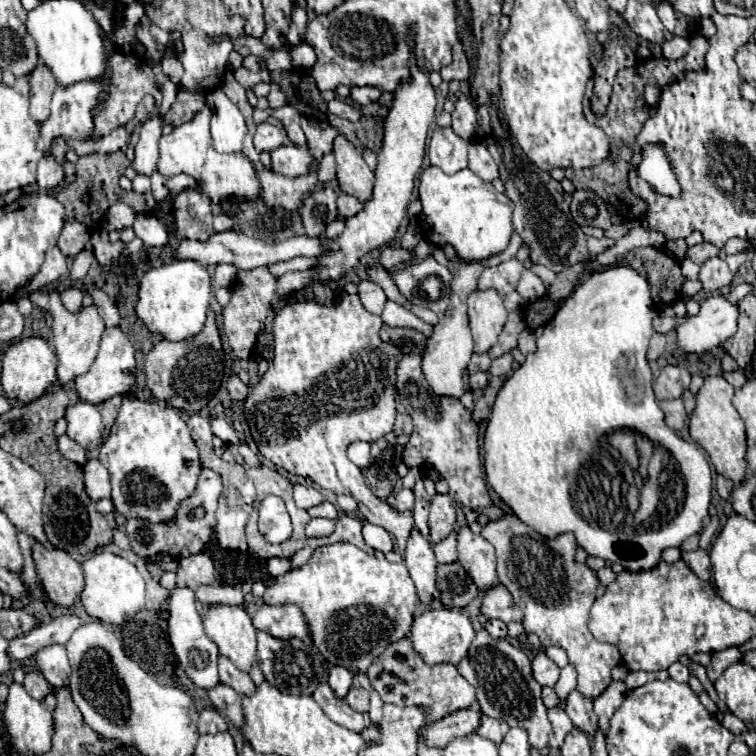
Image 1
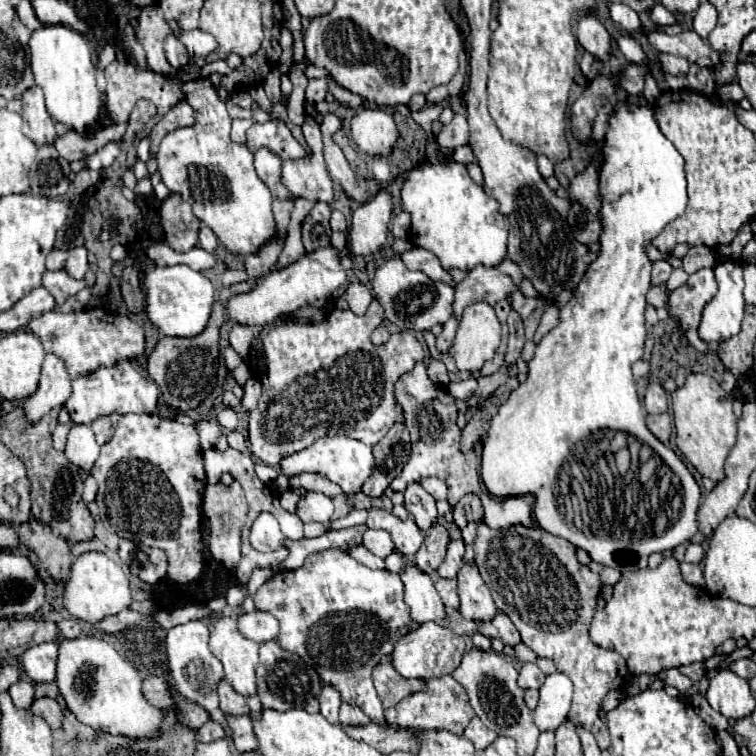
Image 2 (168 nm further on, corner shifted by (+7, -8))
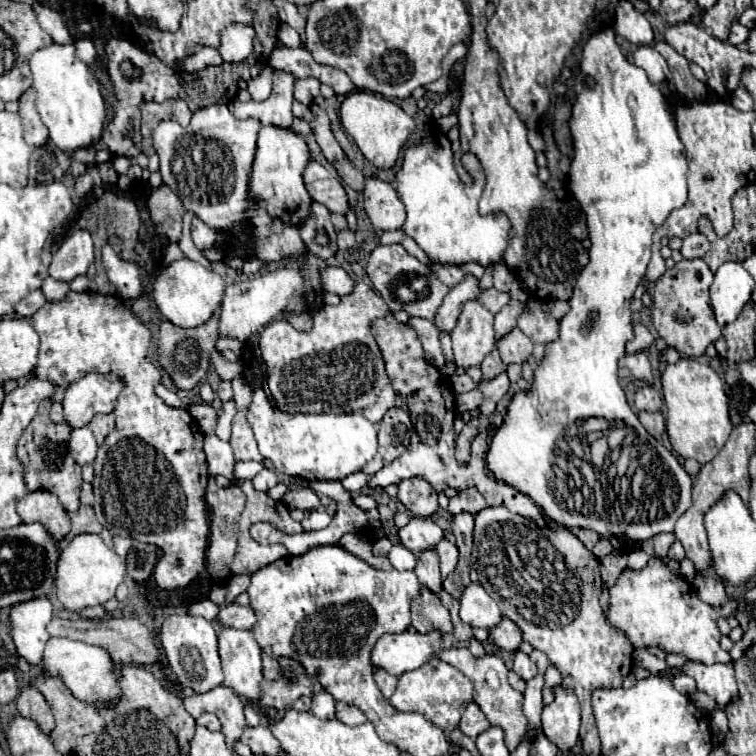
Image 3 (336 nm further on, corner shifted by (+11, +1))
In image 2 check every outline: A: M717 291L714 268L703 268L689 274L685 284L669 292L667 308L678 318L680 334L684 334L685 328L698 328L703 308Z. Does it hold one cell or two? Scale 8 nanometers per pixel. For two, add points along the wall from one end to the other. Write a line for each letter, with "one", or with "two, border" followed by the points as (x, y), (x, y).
A: one

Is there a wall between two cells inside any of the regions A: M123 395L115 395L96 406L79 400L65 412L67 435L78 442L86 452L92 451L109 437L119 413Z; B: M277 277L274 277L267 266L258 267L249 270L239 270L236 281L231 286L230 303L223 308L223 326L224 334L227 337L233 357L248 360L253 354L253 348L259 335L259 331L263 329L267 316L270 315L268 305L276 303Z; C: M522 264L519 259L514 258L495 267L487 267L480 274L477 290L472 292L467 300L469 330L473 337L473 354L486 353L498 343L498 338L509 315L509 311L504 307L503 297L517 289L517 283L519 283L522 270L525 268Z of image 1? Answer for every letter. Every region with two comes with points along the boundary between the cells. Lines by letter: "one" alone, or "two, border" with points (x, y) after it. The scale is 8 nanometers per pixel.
A: two, border (98, 406), (100, 413), (100, 436), (103, 439)
B: one
C: two, border (477, 290), (493, 288), (502, 297)

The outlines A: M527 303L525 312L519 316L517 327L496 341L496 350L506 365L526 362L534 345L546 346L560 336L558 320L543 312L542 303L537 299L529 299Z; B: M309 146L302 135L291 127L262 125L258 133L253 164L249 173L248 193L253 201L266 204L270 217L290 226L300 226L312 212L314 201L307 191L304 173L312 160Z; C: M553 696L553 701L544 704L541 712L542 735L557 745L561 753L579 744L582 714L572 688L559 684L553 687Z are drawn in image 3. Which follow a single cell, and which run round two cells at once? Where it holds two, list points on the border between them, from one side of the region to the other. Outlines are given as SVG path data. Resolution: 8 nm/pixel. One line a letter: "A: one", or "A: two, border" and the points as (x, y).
A: two, border (518, 326), (518, 329), (534, 344)
B: one
C: one

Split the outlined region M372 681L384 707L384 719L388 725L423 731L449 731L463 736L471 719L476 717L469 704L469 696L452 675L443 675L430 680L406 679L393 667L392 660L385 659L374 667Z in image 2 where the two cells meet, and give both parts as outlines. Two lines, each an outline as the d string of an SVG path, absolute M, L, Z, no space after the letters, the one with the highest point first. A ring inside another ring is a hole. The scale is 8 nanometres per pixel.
M385 659L374 667L372 681L384 709L396 706L397 703L408 698L409 695L428 690L426 680L406 679L396 671L390 659Z
M443 675L435 679L426 680L428 690L409 695L389 709L384 709L386 724L401 728L417 728L423 731L449 731L463 736L465 728L471 719L476 717L469 704L469 696L463 686L453 679L452 675Z

